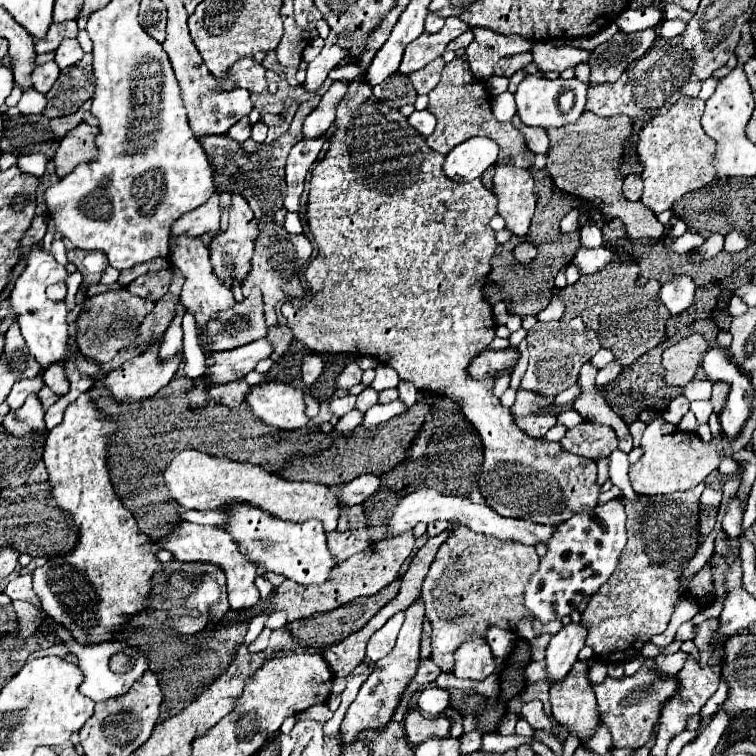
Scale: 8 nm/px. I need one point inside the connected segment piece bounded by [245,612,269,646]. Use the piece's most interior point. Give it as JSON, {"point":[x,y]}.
{"point":[257,624]}

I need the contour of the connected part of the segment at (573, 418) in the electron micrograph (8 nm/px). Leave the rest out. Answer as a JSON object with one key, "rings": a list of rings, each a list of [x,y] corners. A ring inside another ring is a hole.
{"rings":[[[565,410],[565,412],[561,412],[557,418],[559,418],[557,422],[563,424],[563,426],[567,426],[567,428],[575,428],[577,424],[583,422],[583,418],[581,418],[581,414],[579,414],[577,410]]]}

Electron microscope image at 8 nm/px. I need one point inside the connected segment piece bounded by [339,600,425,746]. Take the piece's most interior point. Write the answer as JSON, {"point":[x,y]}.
{"point":[378,699]}

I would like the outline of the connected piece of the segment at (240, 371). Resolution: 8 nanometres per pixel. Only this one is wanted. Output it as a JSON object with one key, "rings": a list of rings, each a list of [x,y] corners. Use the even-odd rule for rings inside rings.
{"rings":[[[261,338],[261,340],[255,340],[251,344],[233,348],[233,350],[217,352],[217,354],[213,354],[215,364],[211,368],[207,368],[205,378],[209,380],[209,386],[239,380],[247,372],[255,370],[259,360],[269,358],[273,354],[273,350],[275,350],[273,344],[267,338]]]}

